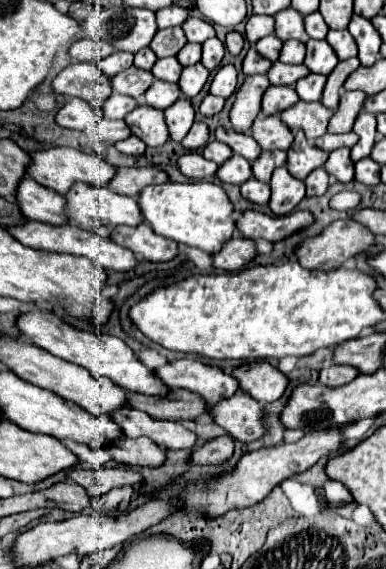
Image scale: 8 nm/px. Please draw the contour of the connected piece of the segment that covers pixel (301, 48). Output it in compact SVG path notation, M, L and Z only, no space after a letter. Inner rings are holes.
M287 40L283 42L283 50L279 60L285 64L303 64L305 58L305 44L299 40Z

